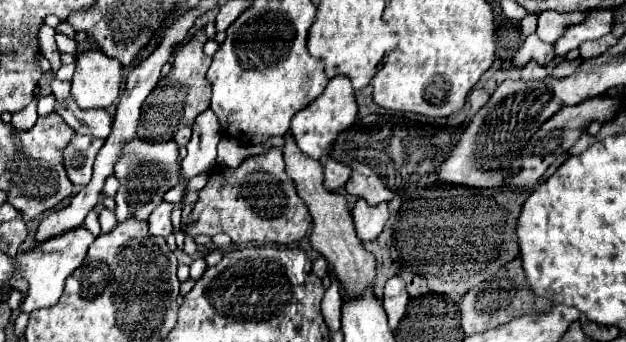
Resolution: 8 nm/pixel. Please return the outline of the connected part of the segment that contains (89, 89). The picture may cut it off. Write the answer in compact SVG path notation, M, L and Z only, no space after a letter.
M88 49L76 55L72 95L80 109L106 109L118 99L122 67L104 53Z

